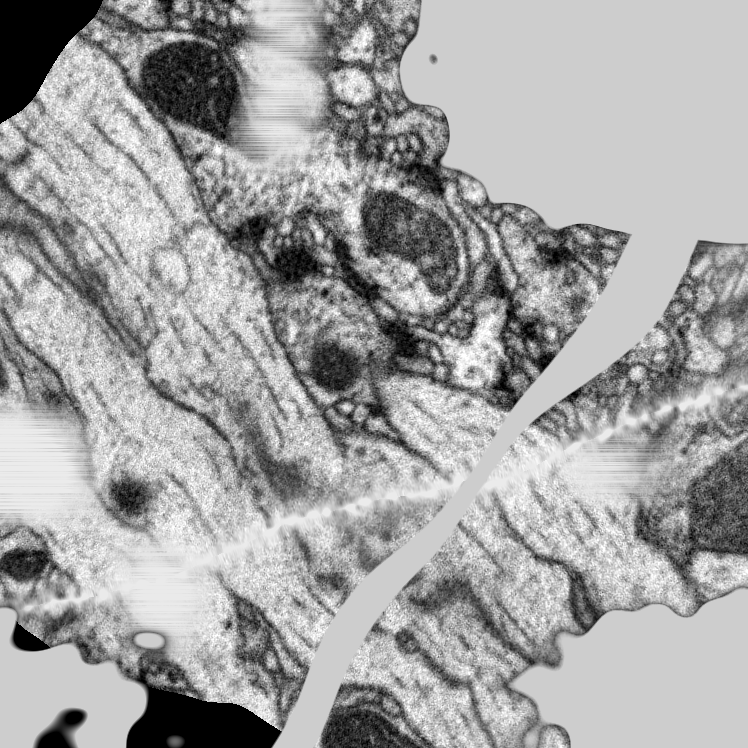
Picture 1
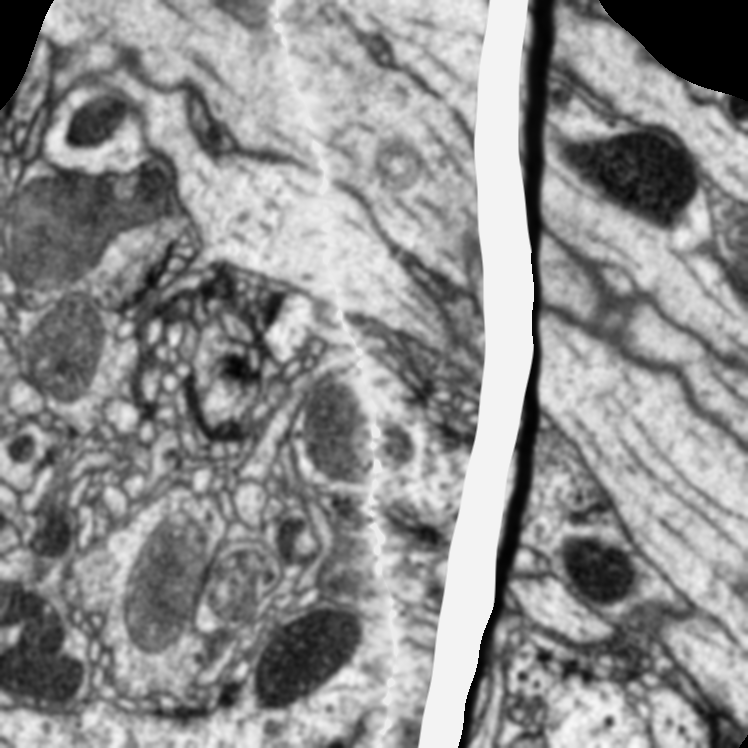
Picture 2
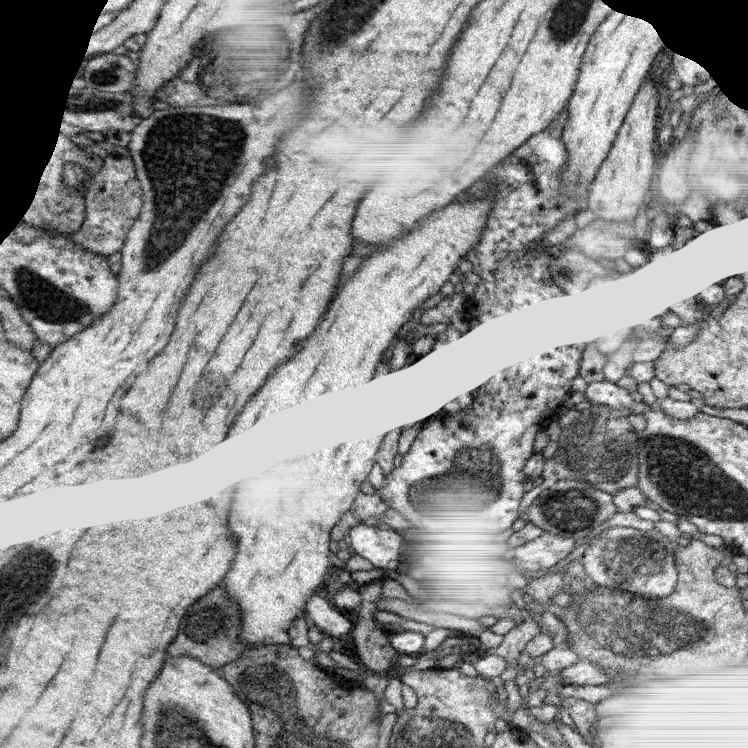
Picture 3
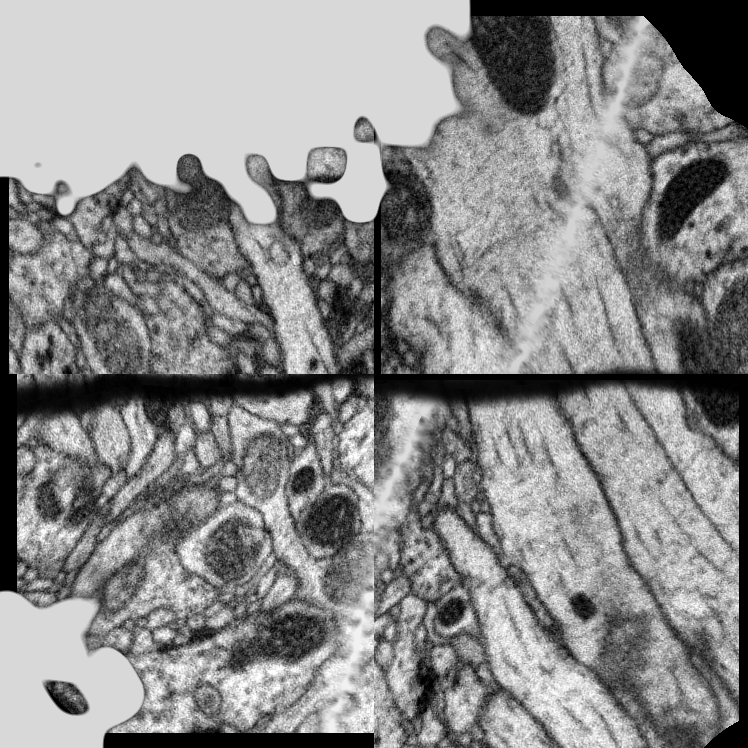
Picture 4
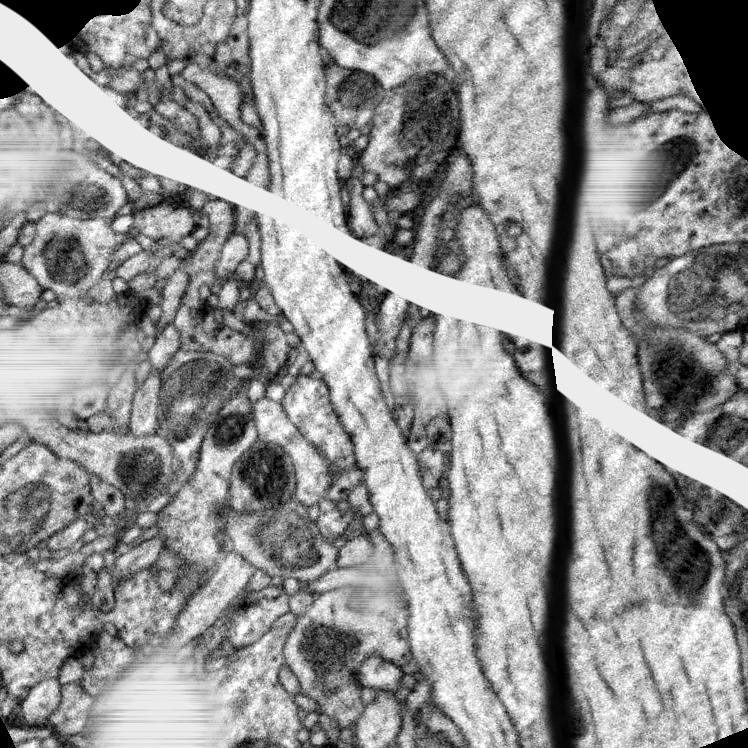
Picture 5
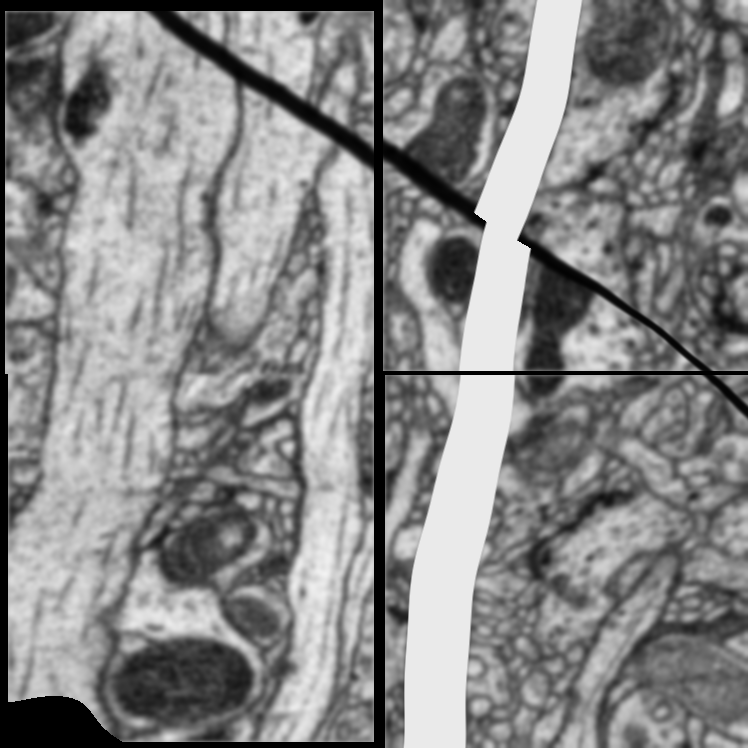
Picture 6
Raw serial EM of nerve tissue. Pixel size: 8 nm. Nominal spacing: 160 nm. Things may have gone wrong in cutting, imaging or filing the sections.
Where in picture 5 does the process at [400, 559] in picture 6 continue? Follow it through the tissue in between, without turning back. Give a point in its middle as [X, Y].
[234, 251]

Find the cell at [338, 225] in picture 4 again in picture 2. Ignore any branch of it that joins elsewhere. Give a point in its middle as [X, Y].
[135, 222]

